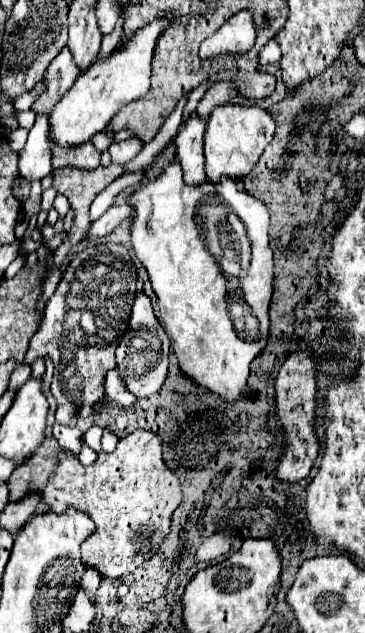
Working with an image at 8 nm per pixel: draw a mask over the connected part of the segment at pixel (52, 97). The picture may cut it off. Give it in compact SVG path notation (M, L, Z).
M64 47L64 51L50 63L48 73L44 73L44 83L48 83L48 91L44 91L44 97L36 101L34 113L50 115L56 101L70 91L78 73L80 71L76 71L76 65L72 63L72 55L68 47Z

